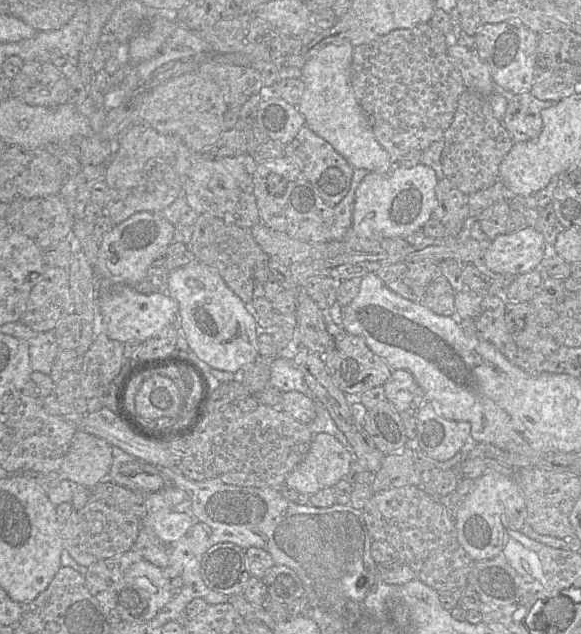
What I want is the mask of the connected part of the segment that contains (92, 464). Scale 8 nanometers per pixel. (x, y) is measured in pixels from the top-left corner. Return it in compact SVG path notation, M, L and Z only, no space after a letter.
M77 430L59 471L78 486L93 488L108 478L112 463L112 446L107 441Z

